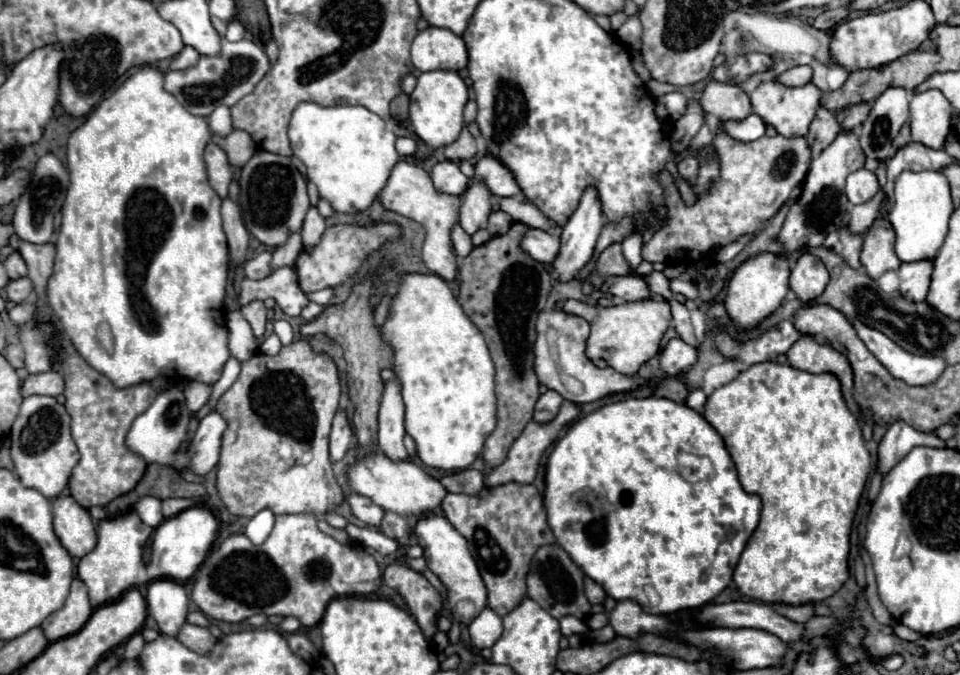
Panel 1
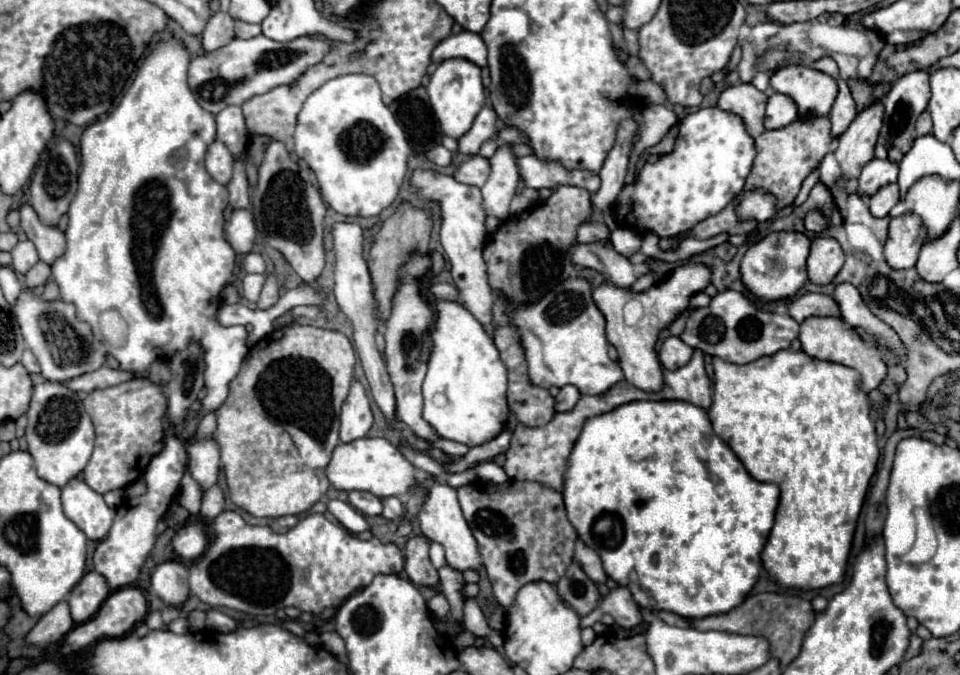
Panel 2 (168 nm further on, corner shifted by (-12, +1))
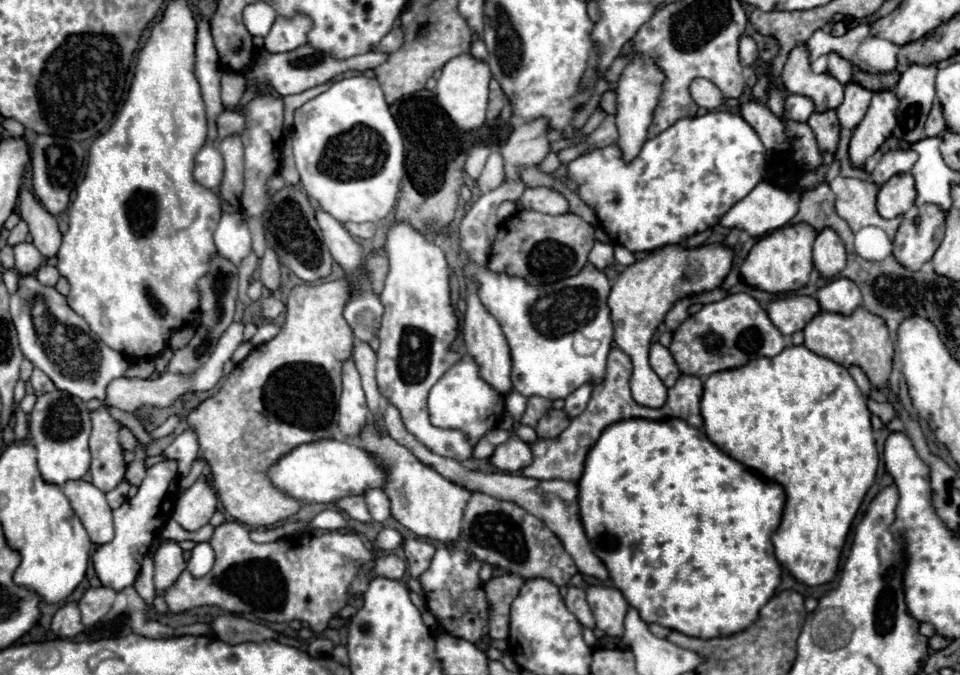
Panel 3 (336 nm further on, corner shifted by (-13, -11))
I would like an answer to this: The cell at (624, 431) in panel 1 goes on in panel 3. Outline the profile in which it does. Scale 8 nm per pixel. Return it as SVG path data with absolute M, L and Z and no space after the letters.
M630 418L620 420L616 424L610 424L604 428L598 442L590 448L586 462L584 462L584 474L580 478L582 486L578 486L578 506L580 506L580 520L584 526L584 532L590 540L590 546L594 554L606 564L610 580L614 586L624 594L628 604L640 612L640 618L644 622L656 622L670 630L678 630L686 636L698 636L698 638L716 638L716 636L730 636L746 626L750 626L760 608L772 598L776 586L780 584L780 564L774 556L772 540L770 536L780 524L782 510L784 510L784 490L776 482L766 482L762 476L748 472L740 462L732 460L728 454L724 454L720 448L716 448L708 436L690 426L686 420L670 418L670 420L644 420L644 418Z

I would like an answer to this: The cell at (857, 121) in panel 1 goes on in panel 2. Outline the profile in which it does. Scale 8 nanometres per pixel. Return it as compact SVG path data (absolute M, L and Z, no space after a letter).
M849 78L847 84L849 84L849 88L851 88L851 94L853 94L853 100L855 100L859 112L861 112L863 108L867 108L869 104L873 104L875 100L879 100L879 98L887 92L887 88L883 88L883 86L873 86L873 84L869 84L867 80L859 80L859 78Z

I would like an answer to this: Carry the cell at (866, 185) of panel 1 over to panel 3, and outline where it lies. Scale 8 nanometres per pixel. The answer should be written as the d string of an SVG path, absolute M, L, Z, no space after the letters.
M912 150L886 152L882 156L882 160L878 162L878 166L874 168L874 172L870 174L872 182L882 186L896 174L908 174L914 164L916 164L916 152L912 152Z

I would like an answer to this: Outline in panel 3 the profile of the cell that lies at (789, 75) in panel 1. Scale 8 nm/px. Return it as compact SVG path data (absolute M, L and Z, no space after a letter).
M828 54L828 70L830 76L834 76L840 84L848 84L852 76L852 64L836 54Z

